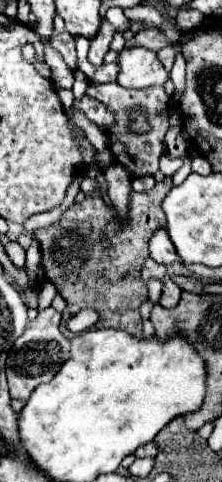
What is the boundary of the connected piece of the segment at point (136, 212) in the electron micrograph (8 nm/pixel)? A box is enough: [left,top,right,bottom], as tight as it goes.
[32,178,172,340]

